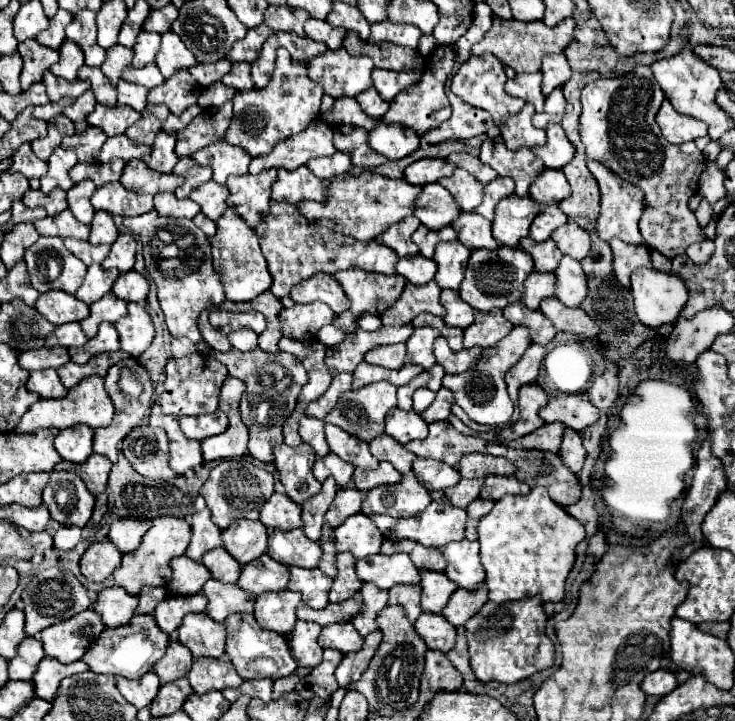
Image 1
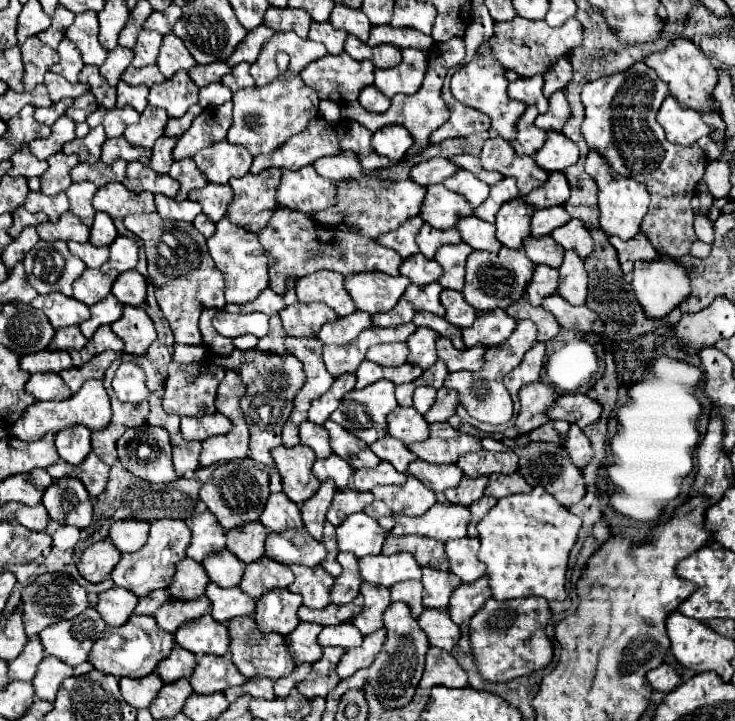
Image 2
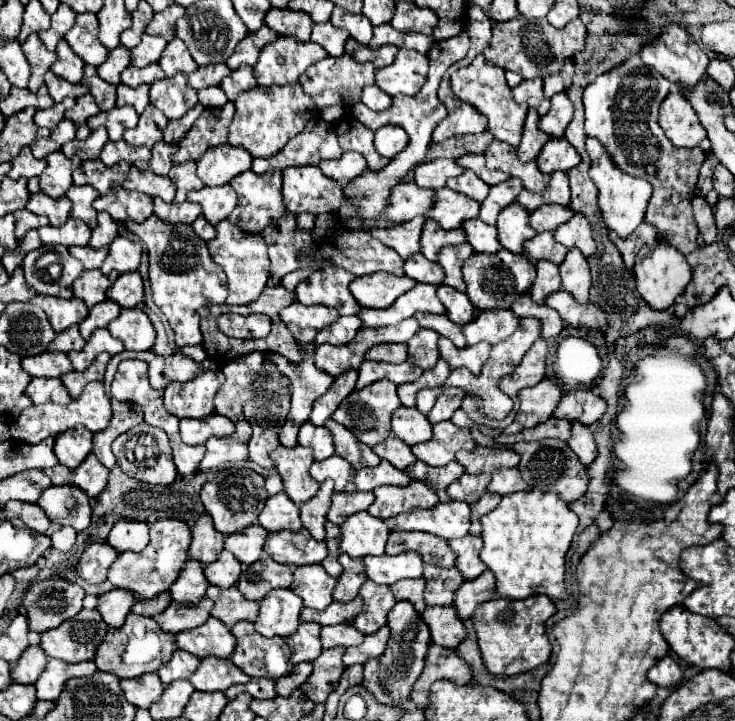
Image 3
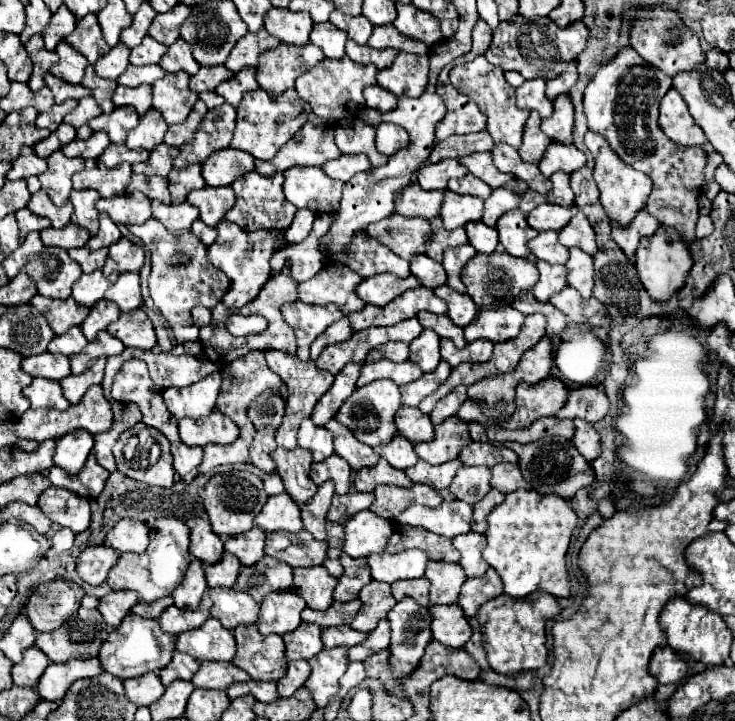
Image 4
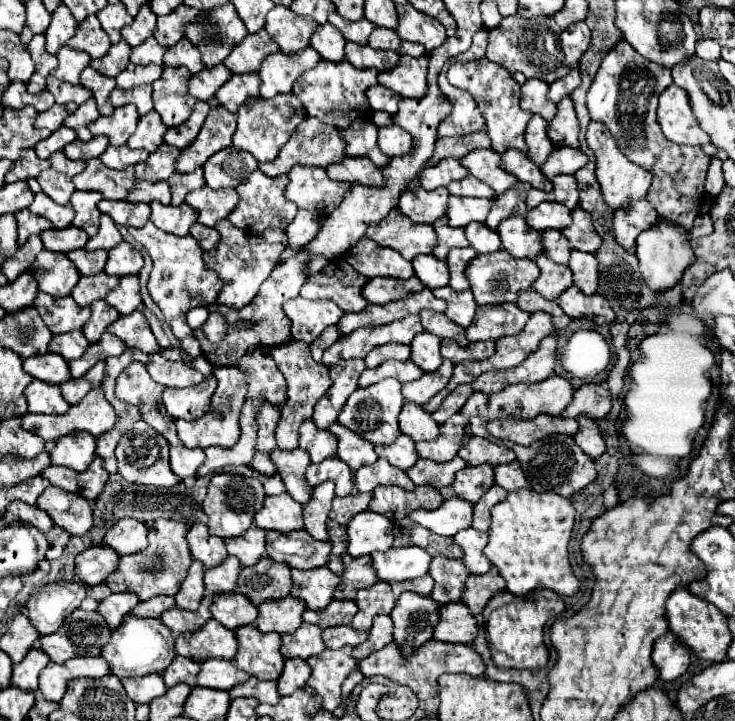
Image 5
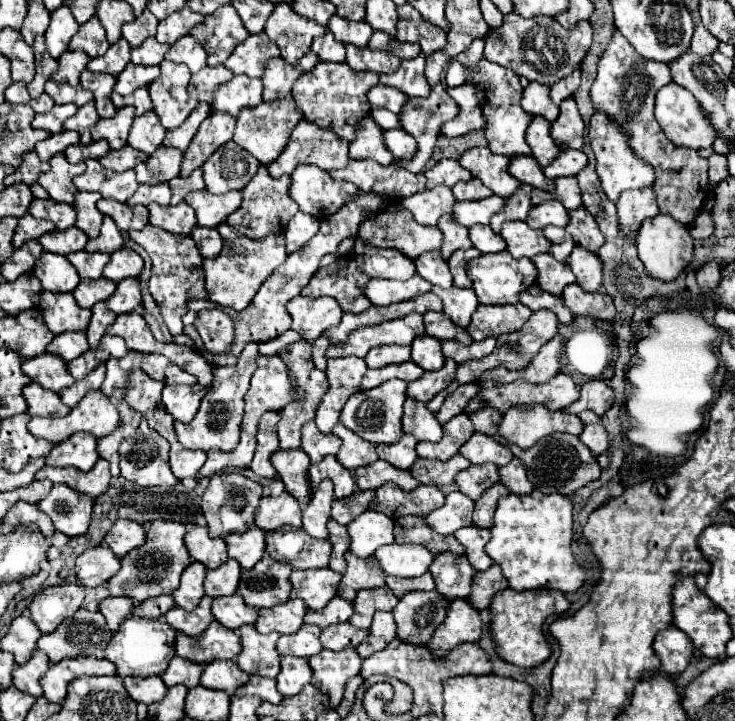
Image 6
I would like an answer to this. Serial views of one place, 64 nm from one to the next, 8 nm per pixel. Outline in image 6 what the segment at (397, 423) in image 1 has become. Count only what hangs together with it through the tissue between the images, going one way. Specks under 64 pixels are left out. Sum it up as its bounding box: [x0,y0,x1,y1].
[402,398,442,442]

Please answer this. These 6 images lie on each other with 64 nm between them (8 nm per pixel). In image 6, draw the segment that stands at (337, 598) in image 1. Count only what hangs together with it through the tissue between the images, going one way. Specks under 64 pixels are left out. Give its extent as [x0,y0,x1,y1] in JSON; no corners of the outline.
[338,552,386,602]

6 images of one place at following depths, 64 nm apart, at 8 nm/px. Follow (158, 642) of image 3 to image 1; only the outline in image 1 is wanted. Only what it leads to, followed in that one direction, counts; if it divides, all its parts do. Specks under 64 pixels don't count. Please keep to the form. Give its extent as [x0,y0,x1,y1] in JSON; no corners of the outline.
[82,614,170,678]

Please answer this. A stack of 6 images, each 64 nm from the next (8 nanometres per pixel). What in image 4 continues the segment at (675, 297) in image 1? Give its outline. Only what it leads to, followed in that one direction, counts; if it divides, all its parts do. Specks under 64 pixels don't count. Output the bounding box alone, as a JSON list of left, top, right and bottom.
[636,226,692,304]

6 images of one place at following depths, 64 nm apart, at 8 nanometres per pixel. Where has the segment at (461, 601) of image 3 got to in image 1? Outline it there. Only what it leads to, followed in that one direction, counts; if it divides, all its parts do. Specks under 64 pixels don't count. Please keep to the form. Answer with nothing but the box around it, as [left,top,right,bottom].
[442,586,488,628]

